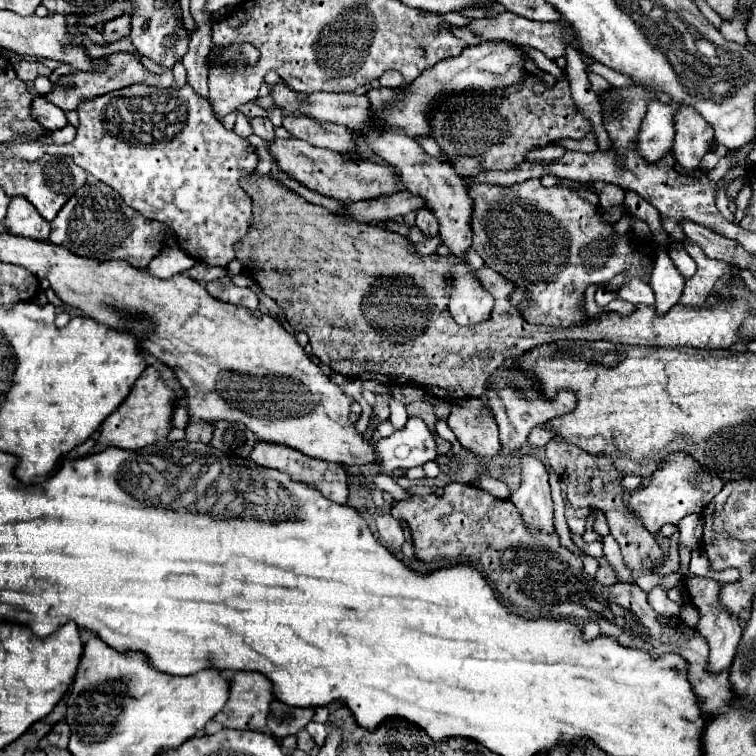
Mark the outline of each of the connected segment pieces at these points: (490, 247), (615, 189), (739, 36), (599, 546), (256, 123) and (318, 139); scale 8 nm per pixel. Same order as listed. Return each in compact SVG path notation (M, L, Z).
M538 178L512 184L512 186L492 186L474 182L468 184L468 194L472 198L472 248L484 258L486 266L500 272L506 280L516 286L516 292L510 296L510 302L522 312L522 318L530 324L570 328L584 326L590 322L590 316L582 310L584 292L588 286L608 286L612 278L620 272L626 272L628 278L642 276L650 284L650 272L658 256L658 244L652 240L638 240L630 234L618 236L614 224L604 222L602 210L588 200L580 198L568 186L544 188Z
M594 182L594 192L600 200L600 206L604 210L612 206L624 206L624 190L616 184L606 184L606 182Z
M738 14L734 20L730 22L724 22L722 28L720 28L720 34L730 40L730 42L736 42L736 44L746 44L746 32L744 32L744 22L748 20L750 16L748 14Z
M570 533L573 542L577 545L577 547L582 550L585 554L591 555L595 558L604 556L603 552L603 542L596 541L592 543L586 543L582 540L580 535Z
M252 118L252 120L250 120L250 124L252 124L252 128L254 128L254 134L256 134L256 136L260 136L264 142L272 144L272 142L276 140L274 126L272 126L272 122L270 122L268 118Z
M290 116L290 120L284 120L284 128L294 136L300 138L312 146L330 148L334 152L358 152L358 146L354 144L354 136L348 128L336 126L336 124L318 124L316 120L306 120Z

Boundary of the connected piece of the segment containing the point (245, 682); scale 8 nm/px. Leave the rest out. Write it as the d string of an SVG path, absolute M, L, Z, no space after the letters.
M226 670L222 674L228 680L230 696L214 720L226 728L264 730L268 708L274 700L270 680L256 672Z

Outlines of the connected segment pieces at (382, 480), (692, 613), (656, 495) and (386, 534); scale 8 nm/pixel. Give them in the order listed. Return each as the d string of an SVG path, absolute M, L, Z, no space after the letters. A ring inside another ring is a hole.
M376 474L376 476L374 476L374 484L376 484L380 490L390 492L390 494L394 496L394 500L406 500L406 498L410 498L410 494L404 492L404 490L402 490L390 476L386 476L386 474Z
M684 602L682 604L682 610L680 610L680 618L686 622L686 624L692 624L692 628L698 624L700 620L700 614L698 614L698 608L694 608L694 604L690 602Z
M674 452L658 464L650 476L650 484L638 488L630 496L630 502L634 502L632 512L646 528L650 528L650 532L658 532L662 524L678 524L684 516L702 512L722 488L724 480L718 480L716 474L710 474L704 466L696 464L688 452Z
M382 512L376 516L376 528L378 528L378 534L380 534L380 540L392 548L394 552L400 550L400 546L404 544L404 532L402 532L402 526L396 518L392 518L388 512Z

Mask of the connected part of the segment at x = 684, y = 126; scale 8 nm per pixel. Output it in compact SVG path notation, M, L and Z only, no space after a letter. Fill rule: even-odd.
M680 106L674 114L674 130L674 158L686 170L696 170L714 140L712 126L694 108Z

